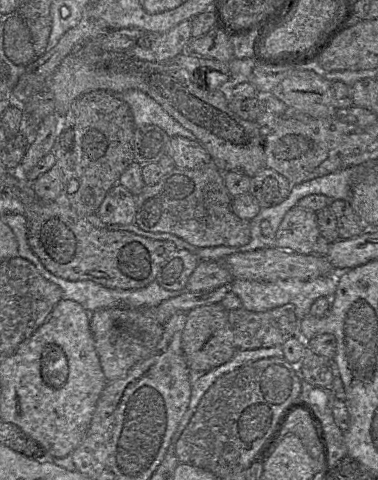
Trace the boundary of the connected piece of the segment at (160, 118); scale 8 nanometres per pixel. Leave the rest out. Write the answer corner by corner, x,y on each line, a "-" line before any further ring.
129,89
122,93
122,99
131,108
135,128
145,125
157,125
170,137
181,136
196,140
191,131
172,118
159,103
146,93
137,89

